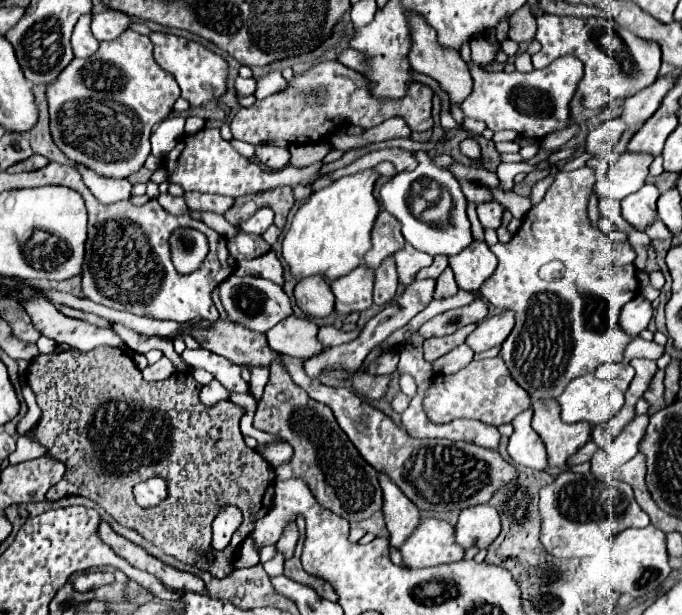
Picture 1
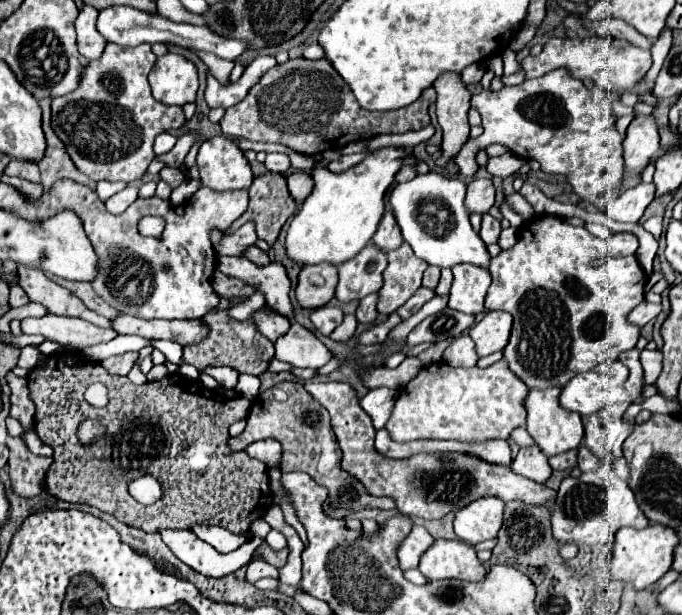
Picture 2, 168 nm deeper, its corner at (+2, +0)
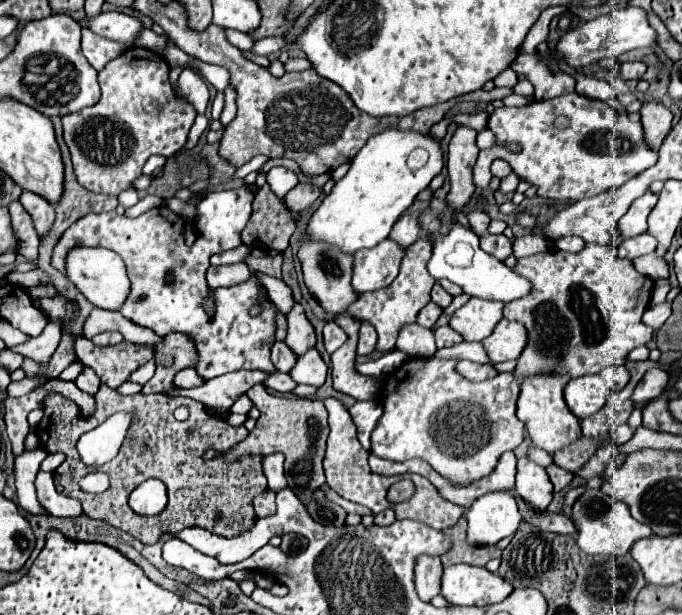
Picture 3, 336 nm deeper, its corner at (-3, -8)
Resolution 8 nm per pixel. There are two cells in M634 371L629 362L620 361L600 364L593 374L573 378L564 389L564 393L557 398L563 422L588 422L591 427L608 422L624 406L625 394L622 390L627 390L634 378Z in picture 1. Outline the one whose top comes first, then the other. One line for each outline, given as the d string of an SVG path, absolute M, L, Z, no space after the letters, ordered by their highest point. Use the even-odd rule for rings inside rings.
M612 362L600 364L594 370L594 376L614 384L619 390L627 390L628 385L634 378L634 368L629 362Z
M587 374L573 378L557 401L564 423L604 424L624 406L624 392L606 380Z

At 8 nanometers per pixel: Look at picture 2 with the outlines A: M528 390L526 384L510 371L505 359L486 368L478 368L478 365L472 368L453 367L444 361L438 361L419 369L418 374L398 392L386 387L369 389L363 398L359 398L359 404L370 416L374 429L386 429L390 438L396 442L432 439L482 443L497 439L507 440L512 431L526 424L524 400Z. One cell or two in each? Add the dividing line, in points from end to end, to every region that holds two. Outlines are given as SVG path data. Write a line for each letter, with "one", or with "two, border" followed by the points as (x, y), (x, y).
A: two, border (398, 392), (389, 417), (385, 422), (385, 428)

